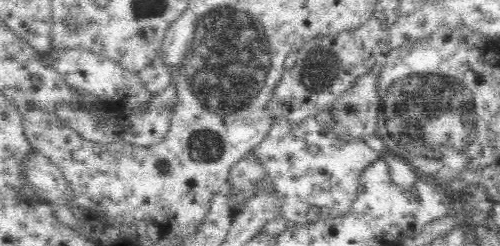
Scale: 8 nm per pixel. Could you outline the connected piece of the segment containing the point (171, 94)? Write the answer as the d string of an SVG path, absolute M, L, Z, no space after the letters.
M171 84L159 95L154 95L144 106L133 106L121 113L120 119L108 119L88 111L85 108L76 108L72 105L64 105L57 110L57 117L62 123L68 125L74 132L87 142L94 142L101 146L110 144L126 143L133 147L147 149L158 144L166 137L170 130L172 116L176 106L176 87Z

